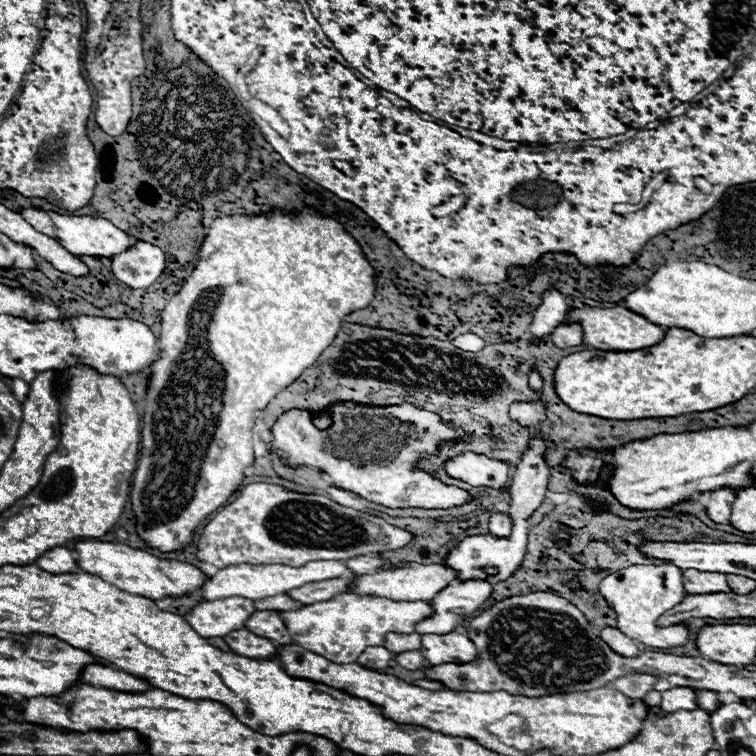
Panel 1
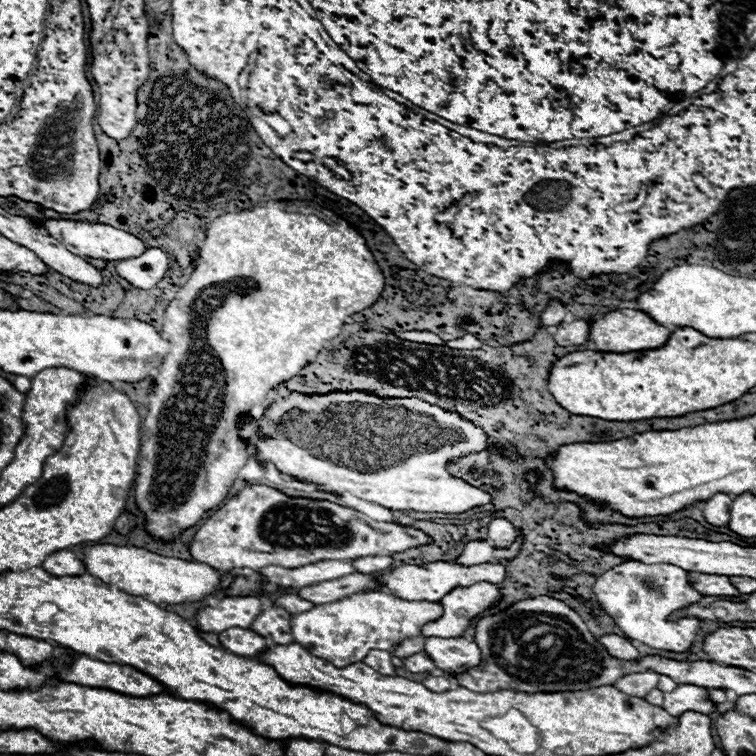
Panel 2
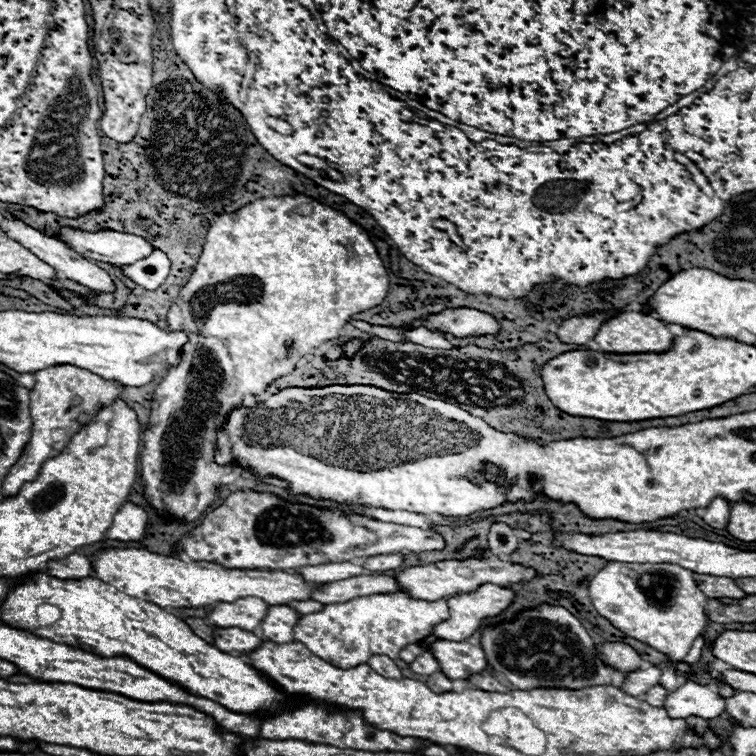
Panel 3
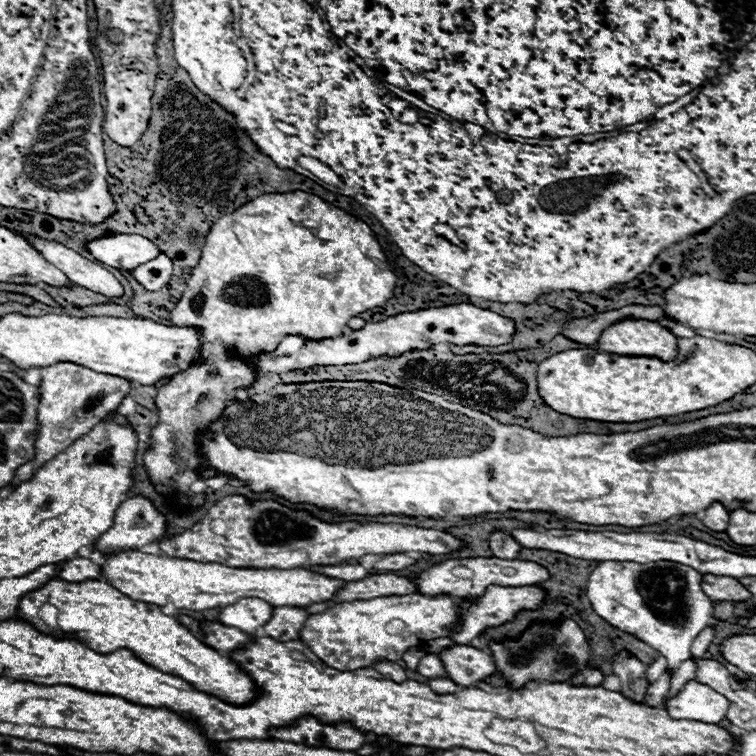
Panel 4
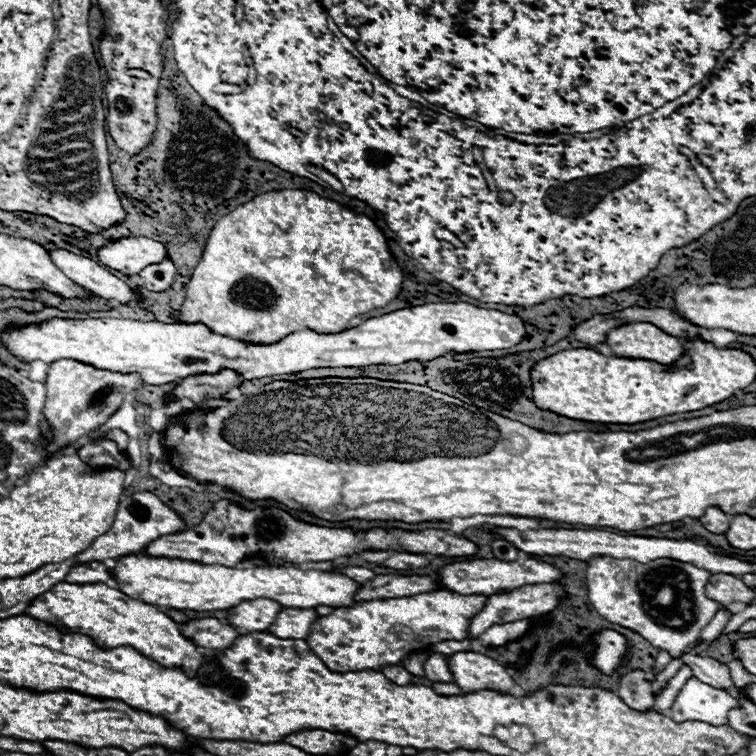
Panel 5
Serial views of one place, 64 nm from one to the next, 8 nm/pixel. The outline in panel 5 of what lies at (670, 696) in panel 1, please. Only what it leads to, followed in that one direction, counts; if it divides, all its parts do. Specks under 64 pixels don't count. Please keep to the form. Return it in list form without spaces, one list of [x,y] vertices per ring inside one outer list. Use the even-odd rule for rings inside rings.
[[[690,678],[676,696],[669,716],[676,722],[698,720],[712,726],[728,724],[728,712],[738,702],[722,690],[716,690],[698,678]]]

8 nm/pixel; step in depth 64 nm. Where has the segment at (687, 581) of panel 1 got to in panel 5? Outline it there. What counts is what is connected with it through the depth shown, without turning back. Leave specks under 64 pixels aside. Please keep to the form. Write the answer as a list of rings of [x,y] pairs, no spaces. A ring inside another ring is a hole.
[[[712,574],[706,584],[706,596],[728,606],[732,602],[750,602],[754,598],[754,590],[748,590],[748,586],[744,586],[744,582],[736,576]]]

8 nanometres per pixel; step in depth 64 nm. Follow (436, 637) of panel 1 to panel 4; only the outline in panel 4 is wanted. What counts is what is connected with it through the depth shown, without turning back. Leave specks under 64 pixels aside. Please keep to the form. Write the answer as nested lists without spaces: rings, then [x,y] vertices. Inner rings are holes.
[[[454,644],[450,648],[444,648],[438,658],[442,660],[448,678],[462,686],[478,684],[496,672],[492,656],[468,644]]]

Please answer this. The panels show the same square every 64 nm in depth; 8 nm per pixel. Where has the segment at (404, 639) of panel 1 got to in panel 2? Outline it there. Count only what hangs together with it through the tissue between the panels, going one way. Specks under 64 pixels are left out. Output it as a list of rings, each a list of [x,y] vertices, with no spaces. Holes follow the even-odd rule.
[[[416,636],[416,638],[406,638],[402,640],[396,648],[394,648],[394,656],[398,658],[404,658],[404,656],[410,656],[410,654],[416,654],[424,648],[424,636]]]

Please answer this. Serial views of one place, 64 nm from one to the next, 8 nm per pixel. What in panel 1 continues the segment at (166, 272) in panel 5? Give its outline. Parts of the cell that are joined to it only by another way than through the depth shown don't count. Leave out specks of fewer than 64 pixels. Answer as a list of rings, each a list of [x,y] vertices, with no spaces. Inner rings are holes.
[[[136,240],[134,246],[112,256],[110,260],[112,260],[110,268],[112,274],[130,288],[152,286],[162,274],[166,264],[164,252],[158,246],[142,240]]]

